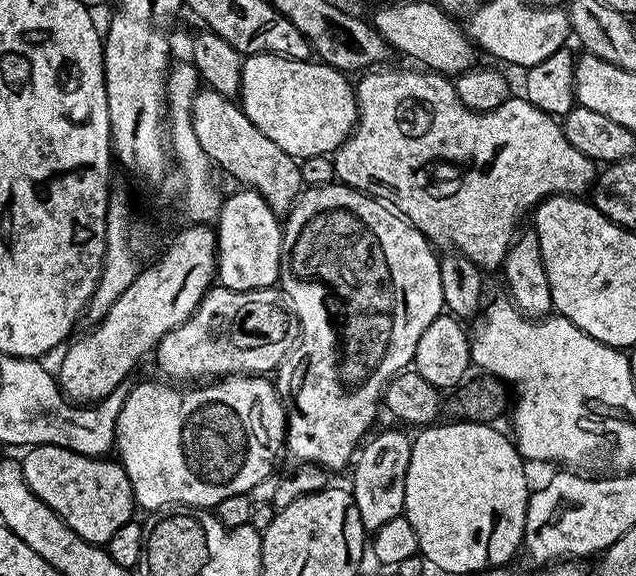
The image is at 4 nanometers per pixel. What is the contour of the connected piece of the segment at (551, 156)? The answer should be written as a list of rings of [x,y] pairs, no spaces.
[[[380,66],[375,70],[365,71],[359,77],[361,80],[355,81],[356,105],[358,106],[356,128],[348,135],[347,142],[341,148],[336,149],[334,153],[336,180],[387,204],[392,211],[399,212],[404,219],[409,220],[423,236],[428,237],[429,241],[435,242],[437,245],[449,244],[447,246],[449,249],[461,252],[466,258],[470,258],[470,262],[474,262],[482,270],[499,269],[504,263],[508,247],[512,245],[512,241],[521,227],[521,225],[519,226],[520,219],[527,212],[529,215],[540,201],[547,200],[550,196],[580,194],[583,193],[584,187],[585,191],[593,183],[593,160],[586,158],[586,154],[582,154],[582,150],[574,150],[574,146],[570,146],[570,142],[566,142],[566,134],[557,117],[538,110],[530,101],[523,98],[510,98],[506,102],[502,102],[502,106],[498,106],[498,110],[475,112],[458,99],[455,83],[449,77],[442,76],[439,72],[427,70],[407,72],[404,68],[388,67]]]

